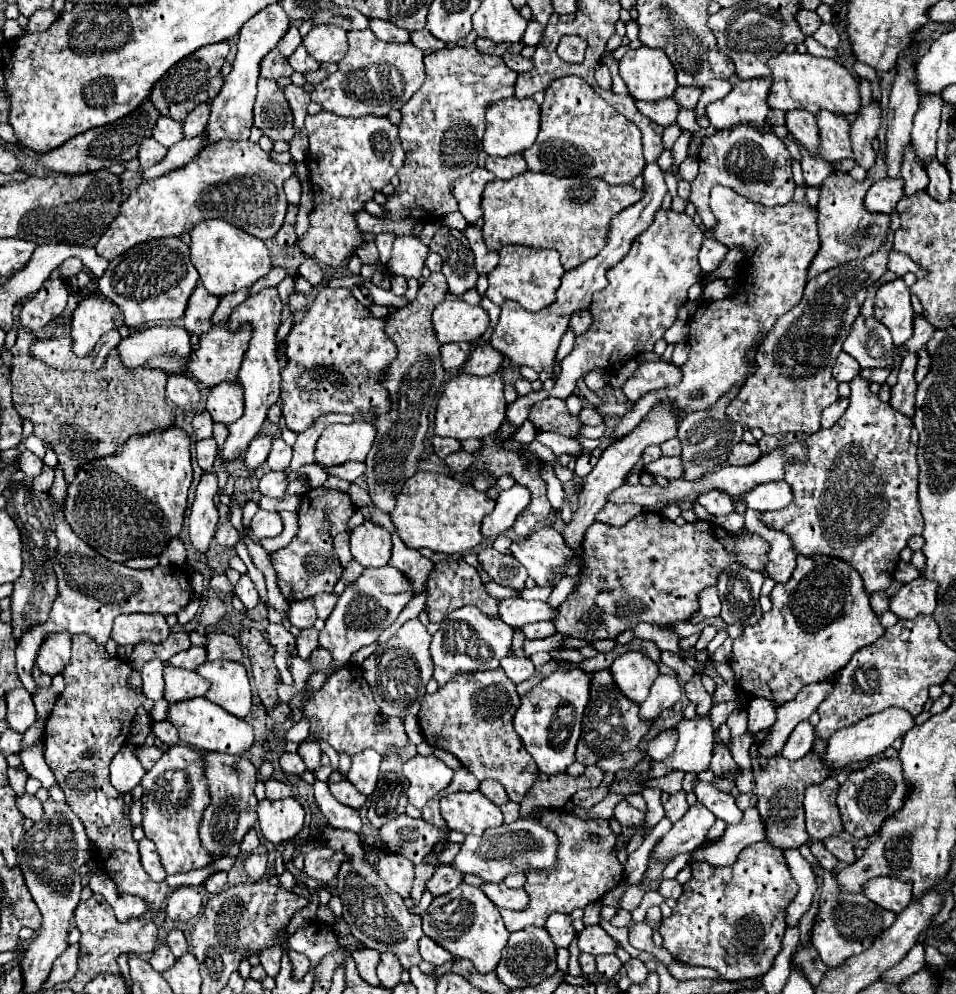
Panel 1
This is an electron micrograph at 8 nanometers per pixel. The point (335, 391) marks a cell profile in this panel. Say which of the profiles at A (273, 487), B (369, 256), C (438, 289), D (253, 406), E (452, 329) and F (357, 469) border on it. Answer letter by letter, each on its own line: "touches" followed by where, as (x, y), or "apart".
A: apart
B: apart
C: touches (388, 369)
D: touches (280, 383)
E: apart
F: apart

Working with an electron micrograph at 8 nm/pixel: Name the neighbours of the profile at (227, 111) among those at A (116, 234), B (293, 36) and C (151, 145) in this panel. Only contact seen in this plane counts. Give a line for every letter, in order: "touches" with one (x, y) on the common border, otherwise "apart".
A: touches (229, 139)
B: touches (283, 35)
C: apart

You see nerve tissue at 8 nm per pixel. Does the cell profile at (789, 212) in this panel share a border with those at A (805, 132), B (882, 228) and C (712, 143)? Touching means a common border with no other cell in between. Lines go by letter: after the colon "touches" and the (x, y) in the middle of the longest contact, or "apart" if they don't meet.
A: apart
B: touches (820, 242)
C: touches (742, 195)

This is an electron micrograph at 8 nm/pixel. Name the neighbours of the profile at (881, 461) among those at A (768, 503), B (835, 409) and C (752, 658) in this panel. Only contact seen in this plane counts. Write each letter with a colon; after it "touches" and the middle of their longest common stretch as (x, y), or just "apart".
A: touches (789, 503)
B: touches (840, 416)
C: touches (841, 559)

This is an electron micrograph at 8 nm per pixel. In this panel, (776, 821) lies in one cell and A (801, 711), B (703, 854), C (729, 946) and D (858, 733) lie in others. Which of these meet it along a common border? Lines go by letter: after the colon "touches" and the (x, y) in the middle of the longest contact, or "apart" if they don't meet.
A: touches (757, 751)
B: touches (761, 821)
C: touches (774, 845)
D: touches (823, 753)

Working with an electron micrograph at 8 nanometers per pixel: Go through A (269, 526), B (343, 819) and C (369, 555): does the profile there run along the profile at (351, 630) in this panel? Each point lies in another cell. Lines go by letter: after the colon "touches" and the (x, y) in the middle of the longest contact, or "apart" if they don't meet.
A: apart
B: apart
C: touches (375, 567)

